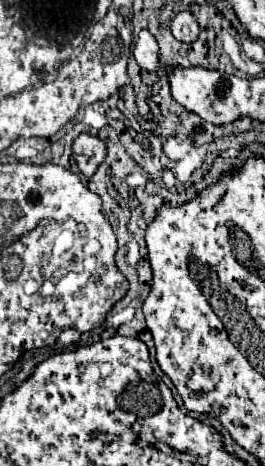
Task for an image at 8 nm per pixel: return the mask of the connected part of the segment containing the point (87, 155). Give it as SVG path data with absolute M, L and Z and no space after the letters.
M82 133L74 141L72 155L76 159L76 165L78 165L80 173L84 173L86 177L90 177L90 175L96 173L98 165L104 161L104 157L106 157L106 145L98 137Z

